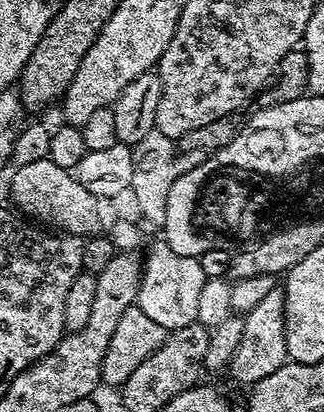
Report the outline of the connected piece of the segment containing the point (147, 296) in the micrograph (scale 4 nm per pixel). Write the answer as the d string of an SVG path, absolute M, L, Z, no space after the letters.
M165 241L159 242L159 247L152 248L144 255L142 284L138 290L136 305L144 309L151 321L164 325L167 333L175 331L195 322L196 308L200 306L200 289L204 289L206 279L204 269L200 269L198 258L180 257L180 253L172 253Z

